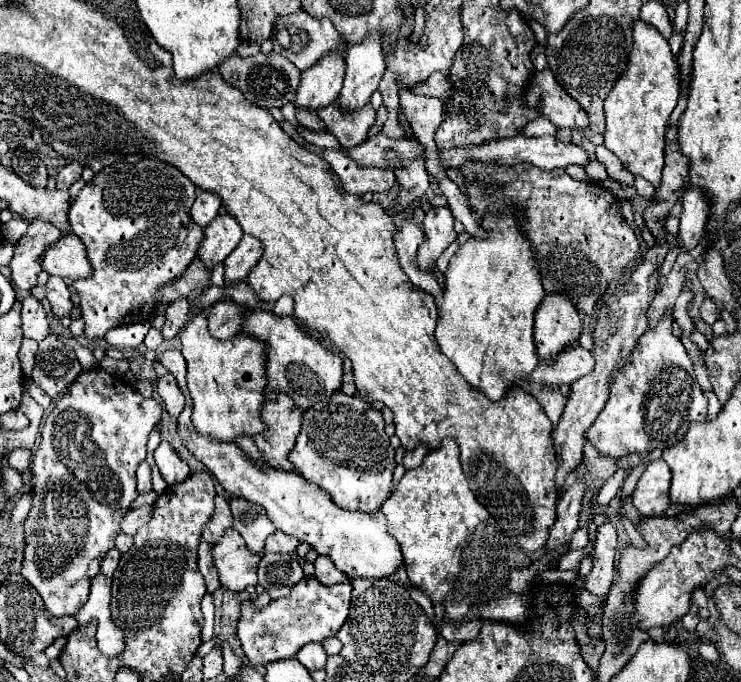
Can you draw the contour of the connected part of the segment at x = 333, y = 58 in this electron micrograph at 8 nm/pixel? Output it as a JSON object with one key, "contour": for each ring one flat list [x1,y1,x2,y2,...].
{"contour":[[339,52,325,56,321,62,301,72,295,108,319,112,337,100,345,76,345,60]]}

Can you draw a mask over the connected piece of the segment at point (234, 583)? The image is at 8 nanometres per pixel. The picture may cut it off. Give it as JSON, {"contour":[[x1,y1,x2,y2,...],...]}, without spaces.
{"contour":[[233,528,213,544,213,564,219,570,219,580,225,590,241,592,247,586,255,586,259,560,261,556,253,554,243,536]]}

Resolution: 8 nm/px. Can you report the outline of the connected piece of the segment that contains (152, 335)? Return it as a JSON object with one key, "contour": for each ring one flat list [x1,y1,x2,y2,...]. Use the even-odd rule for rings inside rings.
{"contour":[[151,328,151,330,147,332,145,340,143,340,143,344,145,344,149,350,157,350,161,342,163,342,163,336,161,336,161,332,155,330,155,328]]}

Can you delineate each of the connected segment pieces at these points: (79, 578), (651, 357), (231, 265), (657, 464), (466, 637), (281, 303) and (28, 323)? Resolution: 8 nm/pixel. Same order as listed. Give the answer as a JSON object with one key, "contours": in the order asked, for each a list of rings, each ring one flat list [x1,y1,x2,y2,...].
{"contours":[[[101,368,81,372,71,390,55,404,41,428,41,444,33,456,33,508,25,518,23,578,41,594,53,616,75,616,89,596,89,582,99,572,101,558,115,544,119,522,137,498,135,470,145,460,147,438,161,422,163,408,155,398,143,398,131,384]],[[665,314,663,320,657,322,655,328,649,328,637,342,631,360,627,366,617,374,615,382,611,384,609,390,609,400,597,420,591,424,587,430,587,440,603,454,609,458,625,458,631,454,641,454,641,452,651,452,655,448,667,450,671,444,677,444,683,440,683,434,687,434,687,424,691,422,705,422,707,416,707,398,703,396,695,374,693,374,693,364,691,358,687,356,683,344,679,338,671,334,671,324,673,316]],[[243,234,237,248,225,258,225,280,241,280,263,254,263,244,251,234]],[[653,460,641,474,635,492,631,494,633,506,643,518,661,516,669,508,671,472,665,460]],[[473,620,473,622,463,622,457,630,455,630,455,640,461,640,461,642,467,642,470,640,475,640,479,635,479,630,481,630,481,624,485,624,487,620]],[[283,294,277,302,275,302,275,306,273,306,273,314,275,316,279,316,279,318,283,318,283,316,292,316,294,311,294,304,289,304,289,298]],[[27,296,23,300,23,310,21,310,21,318,23,318,23,334,27,338,35,338,35,340,43,340,47,336,47,332,43,330,49,324,47,312,41,306,41,302,33,296]]]}

